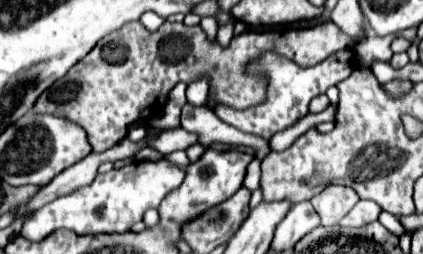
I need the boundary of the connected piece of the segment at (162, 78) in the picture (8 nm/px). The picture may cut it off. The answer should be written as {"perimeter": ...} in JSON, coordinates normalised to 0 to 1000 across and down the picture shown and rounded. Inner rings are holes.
{"perimeter":[[[312,87],[246,142],[246,157],[236,157],[217,205],[199,220],[199,236],[180,244],[161,276],[151,323],[142,307],[132,331],[123,331],[123,346],[99,362],[80,409],[80,441],[142,457],[194,496],[222,598],[246,598],[298,535],[298,496],[369,457],[388,425],[397,362],[421,323],[449,331],[454,307],[482,291],[496,315],[506,386],[501,417],[530,402],[548,409],[553,425],[582,425],[624,402],[624,315],[577,299],[577,244],[605,236],[615,205],[657,197],[700,252],[752,252],[785,205],[832,189],[846,165],[846,150],[813,134],[790,87],[775,87],[742,110],[572,126],[567,142],[548,150],[539,189],[525,189],[515,165],[492,165],[473,102],[392,87],[378,102],[378,118],[350,126],[331,87]]]}

